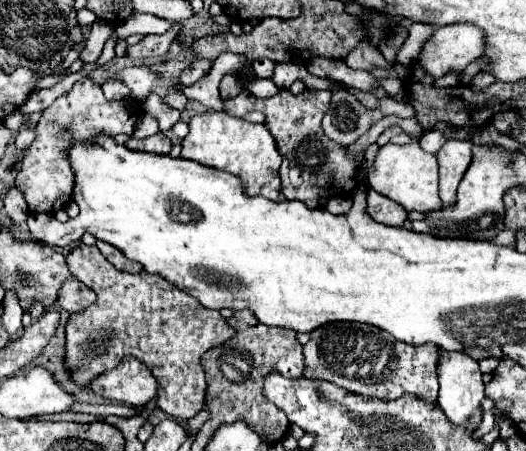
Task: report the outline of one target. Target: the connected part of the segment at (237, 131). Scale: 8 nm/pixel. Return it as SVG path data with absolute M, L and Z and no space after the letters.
M207 111L203 115L195 115L189 121L189 133L183 139L183 159L197 161L201 165L227 171L243 181L245 195L255 197L263 195L271 201L283 201L281 195L281 181L279 181L279 167L281 167L281 155L277 151L275 139L271 137L269 129L265 125L247 123L243 119L231 117L225 111Z

